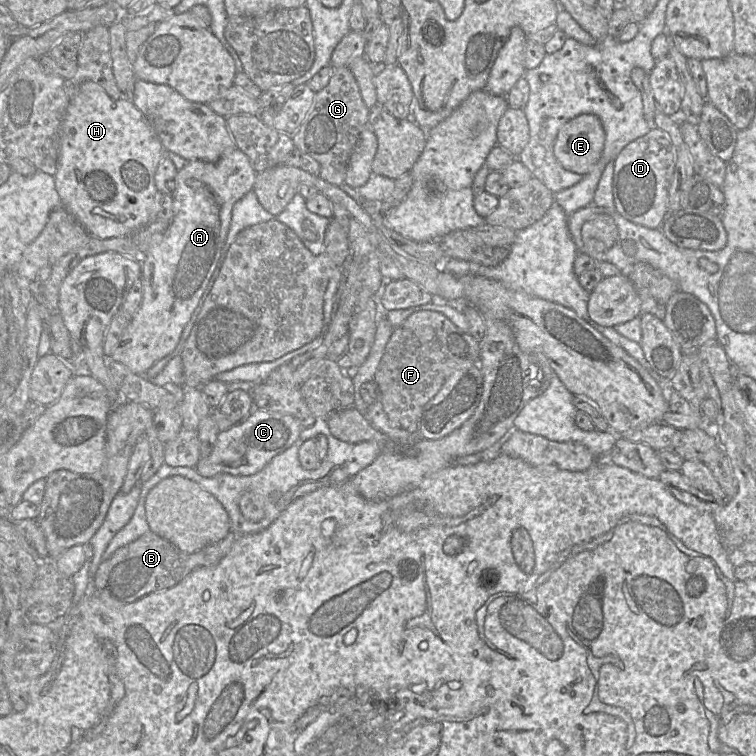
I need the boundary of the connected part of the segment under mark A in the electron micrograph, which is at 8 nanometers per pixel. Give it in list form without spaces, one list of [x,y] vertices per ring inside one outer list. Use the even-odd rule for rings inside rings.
[[[238,148],[227,149],[217,162],[200,160],[187,161],[178,170],[174,180],[172,199],[174,216],[169,228],[153,236],[145,259],[141,262],[141,283],[143,297],[134,316],[121,336],[121,339],[108,357],[117,361],[138,375],[145,373],[159,360],[173,352],[180,342],[185,327],[194,322],[197,310],[208,296],[214,280],[222,266],[229,246],[225,245],[231,224],[234,205],[252,191],[257,172],[248,157]]]

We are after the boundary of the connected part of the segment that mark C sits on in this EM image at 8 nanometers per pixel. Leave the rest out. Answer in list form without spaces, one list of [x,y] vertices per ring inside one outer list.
[[[254,409],[243,421],[220,431],[209,456],[201,458],[196,470],[210,478],[222,473],[234,476],[253,475],[261,471],[271,459],[291,447],[300,436],[302,426],[289,414]]]

